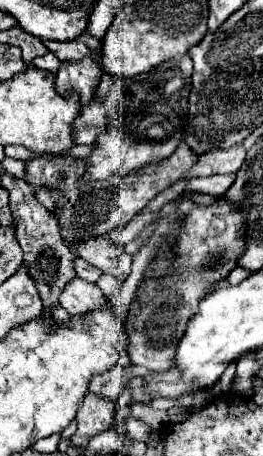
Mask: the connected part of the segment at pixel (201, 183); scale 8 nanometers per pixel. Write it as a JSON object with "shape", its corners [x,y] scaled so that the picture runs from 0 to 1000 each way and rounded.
{"shape":[[[882,382],[722,390],[707,399],[707,421],[844,430],[882,399],[890,399],[890,386]]]}

